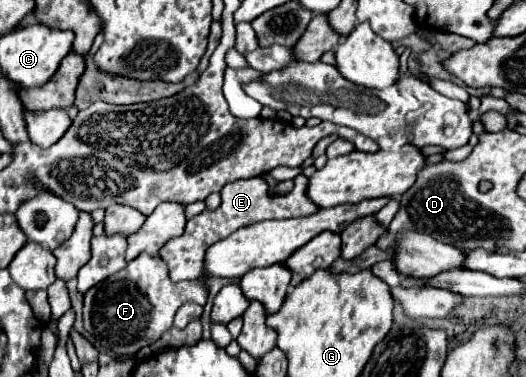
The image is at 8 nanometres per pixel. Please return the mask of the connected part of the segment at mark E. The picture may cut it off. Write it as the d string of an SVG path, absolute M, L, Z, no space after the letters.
M303 175L295 177L295 189L287 195L269 195L267 183L262 176L253 177L249 181L227 183L220 191L221 205L215 211L205 209L203 213L195 215L193 219L187 221L183 235L173 237L171 241L167 241L161 247L159 255L169 265L171 279L173 281L203 279L205 277L205 267L203 267L205 251L213 243L229 237L239 227L253 225L253 223L259 223L259 221L265 221L265 219L291 219L291 217L305 217L309 213L315 213L317 207L305 197L305 181L307 181L307 177L303 177Z

